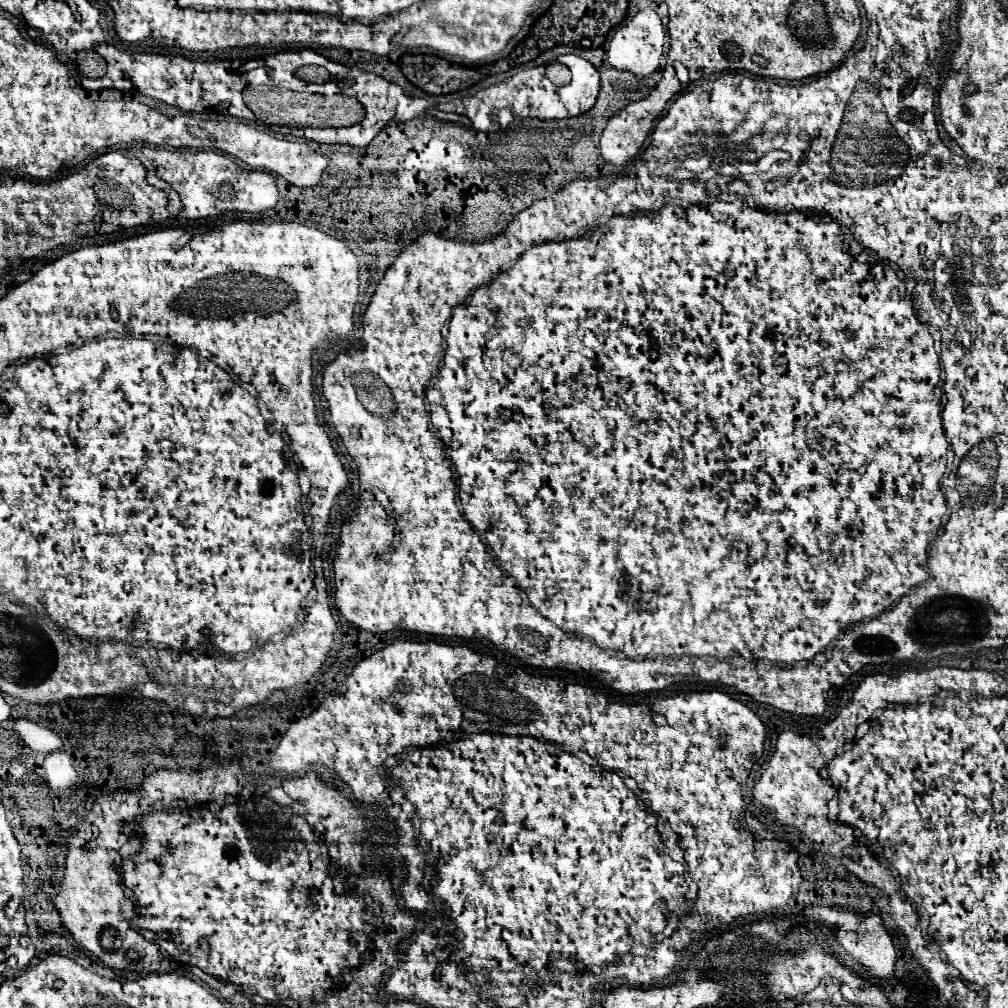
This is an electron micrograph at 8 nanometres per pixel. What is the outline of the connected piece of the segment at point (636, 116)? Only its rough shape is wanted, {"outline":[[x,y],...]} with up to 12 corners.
{"outline":[[669,64],[647,98],[607,122],[603,160],[625,166],[681,92]]}

